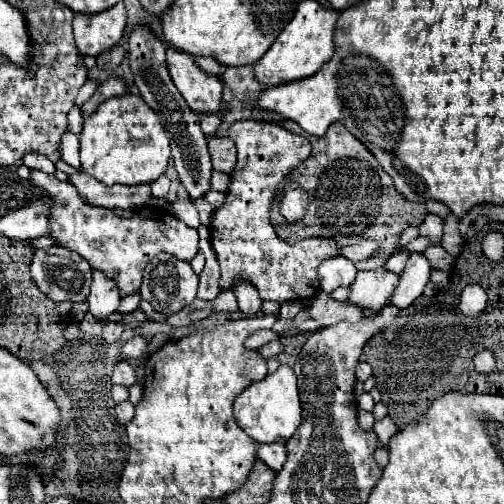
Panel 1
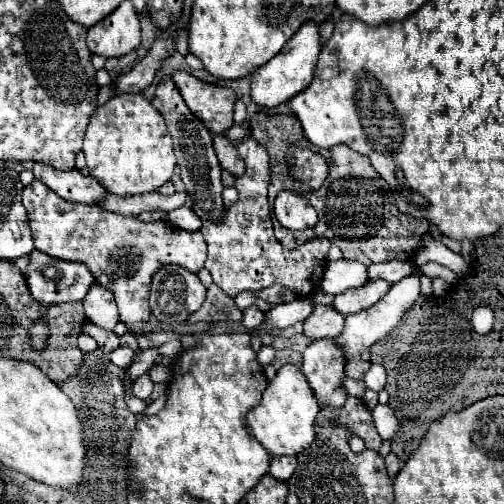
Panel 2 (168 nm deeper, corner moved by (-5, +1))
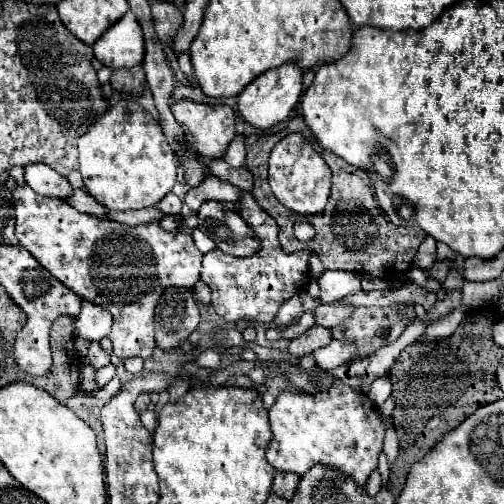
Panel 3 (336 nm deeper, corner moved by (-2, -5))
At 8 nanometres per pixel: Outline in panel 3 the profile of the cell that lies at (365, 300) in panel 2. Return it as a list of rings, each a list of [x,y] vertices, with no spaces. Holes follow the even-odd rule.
[[[322,303],[320,307],[316,307],[316,323],[322,327],[336,327],[336,323],[348,319],[348,315],[352,315],[352,305],[340,305],[340,303]]]

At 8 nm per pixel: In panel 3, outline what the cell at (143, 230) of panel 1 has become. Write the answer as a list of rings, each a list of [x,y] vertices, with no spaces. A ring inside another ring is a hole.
[[[16,187],[12,195],[14,195],[14,209],[16,209],[16,217],[14,217],[16,237],[20,239],[20,245],[26,247],[40,261],[42,267],[46,267],[58,281],[62,281],[82,299],[102,305],[112,313],[114,325],[112,325],[110,339],[116,357],[126,359],[138,355],[142,359],[148,359],[152,355],[152,349],[156,347],[154,307],[160,293],[170,285],[192,289],[200,281],[200,267],[204,255],[194,245],[192,237],[188,233],[178,233],[178,231],[166,233],[160,229],[158,223],[128,227],[118,221],[98,219],[86,213],[78,213],[72,205],[68,205],[62,199],[38,197],[30,187]]]

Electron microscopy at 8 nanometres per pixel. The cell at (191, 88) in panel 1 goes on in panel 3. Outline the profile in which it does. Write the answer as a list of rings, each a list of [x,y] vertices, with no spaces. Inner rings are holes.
[[[180,99],[176,103],[172,103],[172,113],[176,117],[176,121],[180,123],[180,127],[184,127],[184,135],[186,141],[202,155],[202,157],[222,157],[230,145],[230,141],[234,139],[236,131],[234,131],[234,123],[236,123],[236,115],[232,111],[232,107],[228,105],[206,105],[206,103],[196,103],[190,99]]]

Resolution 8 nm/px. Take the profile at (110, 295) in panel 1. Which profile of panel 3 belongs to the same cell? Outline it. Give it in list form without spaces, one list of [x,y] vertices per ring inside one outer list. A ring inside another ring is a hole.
[[[88,301],[82,303],[82,309],[76,317],[78,337],[84,337],[88,341],[100,341],[110,333],[110,327],[112,327],[112,315],[108,309]]]

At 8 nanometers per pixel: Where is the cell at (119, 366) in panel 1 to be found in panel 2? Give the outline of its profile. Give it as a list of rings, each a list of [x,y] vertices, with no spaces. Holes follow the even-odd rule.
[[[141,375],[133,385],[133,395],[139,397],[139,399],[147,401],[151,397],[151,391],[153,391],[153,383],[151,383],[151,379],[147,375]]]

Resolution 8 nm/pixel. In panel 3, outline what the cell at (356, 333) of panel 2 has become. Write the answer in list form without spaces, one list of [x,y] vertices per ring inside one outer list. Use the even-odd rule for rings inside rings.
[[[332,341],[330,345],[322,347],[320,351],[314,351],[314,359],[316,359],[318,367],[322,367],[326,371],[332,371],[336,367],[352,363],[354,353],[356,353],[356,347],[352,347],[352,343]]]

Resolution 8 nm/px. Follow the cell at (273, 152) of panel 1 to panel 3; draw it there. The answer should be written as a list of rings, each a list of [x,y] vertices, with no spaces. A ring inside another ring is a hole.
[[[242,191],[238,199],[238,211],[254,235],[260,239],[260,251],[252,257],[232,257],[218,247],[204,255],[202,281],[212,289],[212,307],[220,317],[234,323],[238,319],[256,319],[260,323],[272,323],[278,303],[300,293],[308,283],[308,259],[312,251],[284,253],[276,239],[276,221],[258,205],[250,191]]]

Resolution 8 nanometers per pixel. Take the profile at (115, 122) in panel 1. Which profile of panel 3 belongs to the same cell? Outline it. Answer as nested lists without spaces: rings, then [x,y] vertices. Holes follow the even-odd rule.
[[[126,99],[110,105],[108,111],[78,139],[78,159],[88,193],[108,209],[126,211],[156,205],[176,181],[176,157],[166,135],[160,131],[160,123],[142,105]]]

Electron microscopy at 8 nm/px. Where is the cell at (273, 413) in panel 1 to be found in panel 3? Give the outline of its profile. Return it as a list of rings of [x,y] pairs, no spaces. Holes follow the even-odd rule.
[[[338,381],[338,385],[334,385],[332,389],[322,391],[322,393],[282,391],[270,409],[270,429],[272,429],[272,439],[270,439],[270,445],[266,451],[266,459],[274,469],[304,475],[304,471],[308,471],[312,465],[326,463],[326,465],[334,465],[340,471],[354,477],[354,481],[358,485],[364,485],[370,471],[378,465],[378,455],[382,451],[384,431],[386,431],[386,427],[382,425],[382,421],[378,417],[376,407],[370,403],[370,399],[364,393],[356,393],[352,387],[348,387],[340,381]]]

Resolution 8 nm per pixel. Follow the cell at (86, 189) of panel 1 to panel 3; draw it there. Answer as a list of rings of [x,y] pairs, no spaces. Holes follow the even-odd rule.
[[[34,163],[24,167],[24,179],[26,183],[42,197],[56,197],[56,199],[68,199],[72,195],[72,185],[66,177],[50,169],[48,165]]]

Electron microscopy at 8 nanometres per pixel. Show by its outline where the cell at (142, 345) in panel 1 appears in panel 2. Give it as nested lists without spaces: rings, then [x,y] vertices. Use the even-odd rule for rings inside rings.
[[[119,347],[119,349],[115,349],[115,351],[109,355],[109,359],[111,359],[111,363],[115,363],[117,367],[127,367],[127,365],[131,363],[133,355],[135,355],[135,353],[133,353],[129,347]]]

